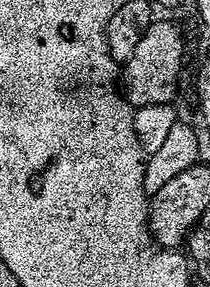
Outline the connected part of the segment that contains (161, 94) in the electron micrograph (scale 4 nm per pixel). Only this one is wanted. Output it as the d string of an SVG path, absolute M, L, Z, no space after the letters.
M155 21L139 37L135 53L119 71L119 88L126 102L134 109L143 105L173 103L177 95L177 82L181 79L181 62L185 59L185 43L181 40L181 31L173 23Z

